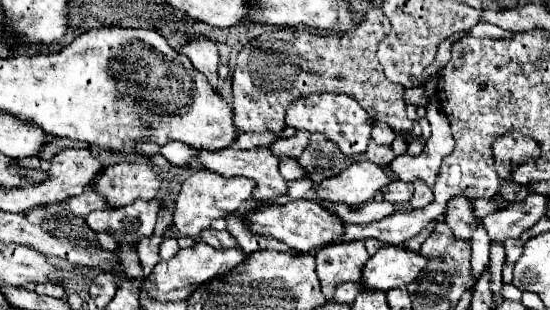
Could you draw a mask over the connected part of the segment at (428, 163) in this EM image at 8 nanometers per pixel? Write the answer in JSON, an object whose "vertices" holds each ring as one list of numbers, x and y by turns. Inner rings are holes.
{"vertices":[[436,101,426,105,426,119,430,121,432,135,428,137,424,151,418,157,398,155,388,167,402,181,414,181,420,177,426,181,428,187,434,187,442,159,448,157,450,151,454,149,454,139,450,133,446,113,438,107]]}

